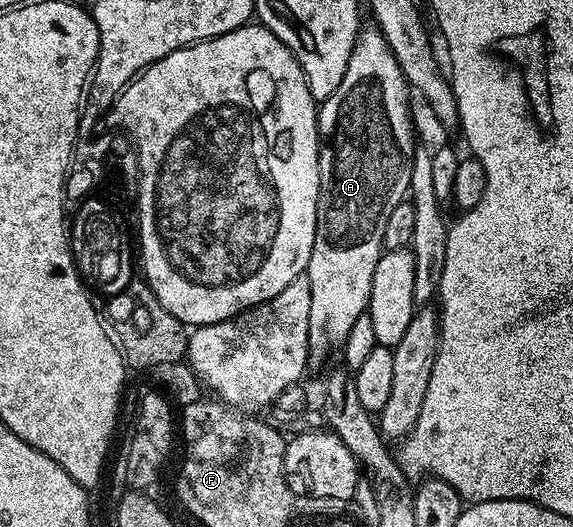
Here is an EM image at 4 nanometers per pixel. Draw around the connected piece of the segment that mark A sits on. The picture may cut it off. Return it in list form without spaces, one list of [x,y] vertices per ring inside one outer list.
[[[374,26],[363,27],[354,43],[352,58],[348,58],[348,70],[344,70],[344,78],[341,80],[340,86],[336,86],[334,93],[327,100],[321,101],[318,108],[318,173],[320,174],[318,221],[316,222],[316,238],[312,246],[312,254],[304,273],[312,290],[312,310],[308,314],[308,346],[310,347],[309,363],[311,365],[320,363],[333,348],[334,351],[341,349],[342,343],[348,338],[348,330],[352,330],[356,318],[367,315],[370,295],[372,294],[372,274],[376,274],[376,262],[382,257],[384,251],[382,247],[384,226],[392,215],[392,210],[396,210],[396,206],[401,200],[407,199],[410,190],[410,171],[416,151],[414,124],[410,121],[410,96],[412,97],[412,89],[407,84],[406,76],[400,70],[400,66],[392,54],[392,50],[387,46],[386,39],[382,37],[382,33]]]

